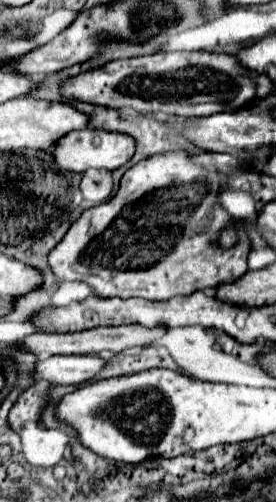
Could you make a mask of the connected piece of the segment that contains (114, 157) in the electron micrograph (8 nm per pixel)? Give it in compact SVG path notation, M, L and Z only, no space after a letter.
M82 129L82 131L72 131L68 135L64 135L54 151L52 151L52 159L56 161L56 165L62 171L70 171L70 173L82 173L86 169L108 169L114 171L120 165L124 165L130 157L134 155L134 139L124 135L124 133L110 133L110 131L102 131L102 129Z

